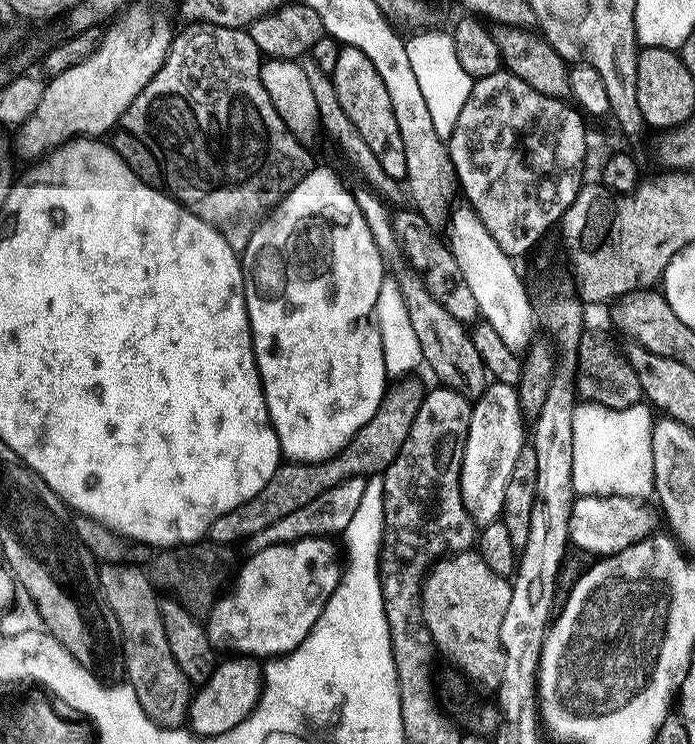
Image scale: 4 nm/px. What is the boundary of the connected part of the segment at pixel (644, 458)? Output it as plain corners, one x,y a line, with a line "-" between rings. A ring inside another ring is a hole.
644,402
628,409
608,409
596,403
579,403
572,414
572,487
596,484
596,488
600,488
600,496
651,497
656,486
652,453
653,423
653,409

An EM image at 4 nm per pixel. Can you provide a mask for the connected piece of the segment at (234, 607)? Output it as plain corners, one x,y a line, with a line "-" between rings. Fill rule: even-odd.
308,536
292,544
275,544
269,548
255,549
251,553
253,556
245,564
243,561
235,573
236,588
229,587
207,609
206,627
213,649
225,648
228,654
251,654
256,658
276,658
294,651
312,633
314,622
318,622
330,594
334,594
340,584
342,552
340,548
340,552
336,549
336,543
332,538

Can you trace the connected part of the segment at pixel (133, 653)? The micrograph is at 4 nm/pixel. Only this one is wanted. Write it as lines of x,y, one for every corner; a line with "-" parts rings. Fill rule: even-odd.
100,564
98,570
98,592
103,599
104,607
116,615
120,627
122,668
123,671
128,671
127,679
136,691
142,710
162,728
180,728
187,719
188,705
192,702
194,688
182,674
178,662
174,662
174,654
170,654
170,642
166,642
166,630
162,630
158,592
149,573
147,576
143,567
134,564

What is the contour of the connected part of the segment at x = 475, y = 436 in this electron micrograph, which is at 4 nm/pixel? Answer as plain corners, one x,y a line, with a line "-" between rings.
489,383
487,390
472,405
460,471
462,502
472,516
473,524
483,526
497,523
501,519
506,482
514,471
518,454
525,447
526,419
520,412
517,389
511,384

